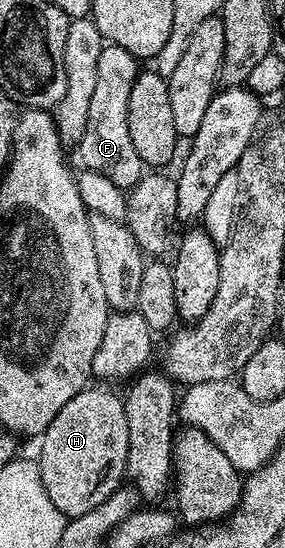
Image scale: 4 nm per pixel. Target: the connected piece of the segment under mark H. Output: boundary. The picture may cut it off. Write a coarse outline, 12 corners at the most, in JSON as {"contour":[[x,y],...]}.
{"contour":[[87,387],[40,434],[41,478],[67,519],[127,474],[127,411]]}

